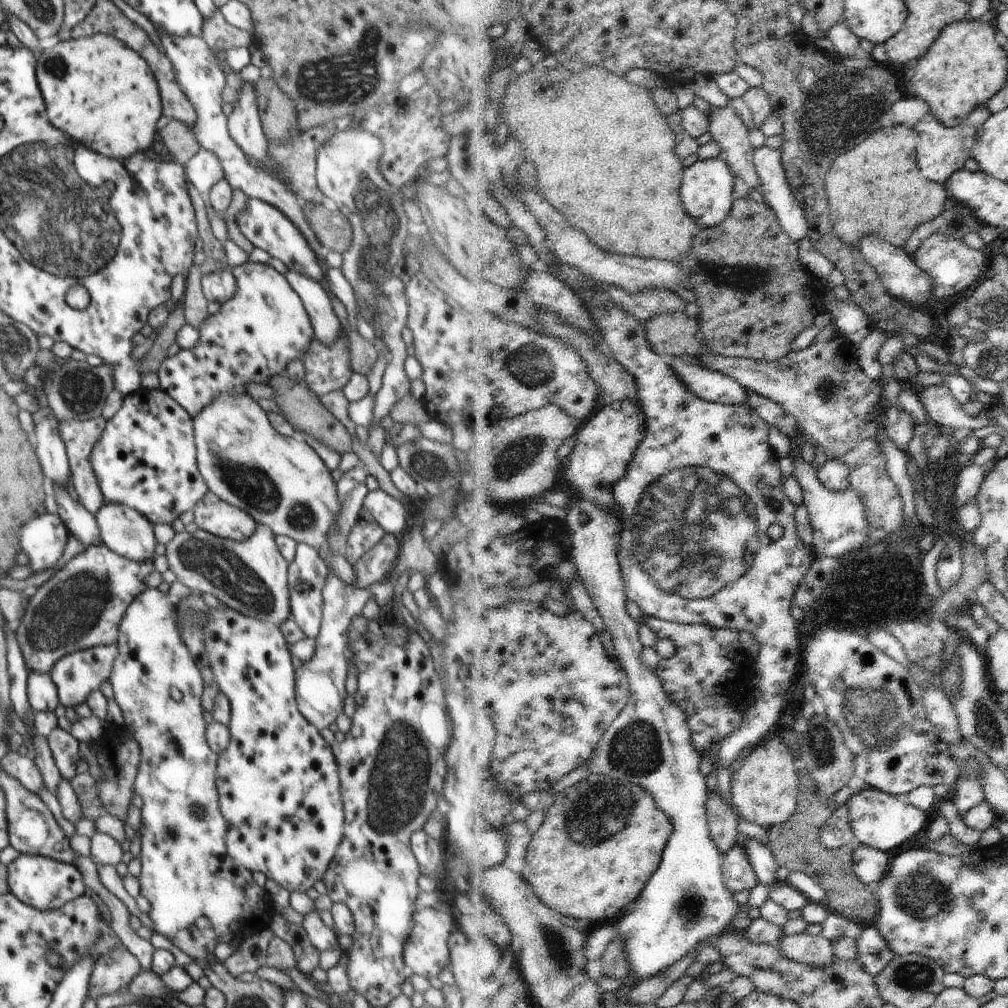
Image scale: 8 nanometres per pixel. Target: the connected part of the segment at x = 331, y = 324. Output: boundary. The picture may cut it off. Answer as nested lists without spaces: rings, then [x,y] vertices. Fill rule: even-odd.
[[[292,269],[284,274],[284,278],[304,302],[314,328],[314,337],[326,346],[334,344],[336,338],[340,338],[342,325],[334,312],[327,287]]]

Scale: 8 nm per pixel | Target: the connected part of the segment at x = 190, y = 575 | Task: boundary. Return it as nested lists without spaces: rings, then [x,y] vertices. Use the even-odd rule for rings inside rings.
[[[258,525],[248,540],[235,540],[209,536],[202,529],[189,534],[176,533],[165,544],[169,569],[177,581],[194,592],[212,594],[232,610],[244,616],[275,624],[290,619],[290,588],[288,588],[288,559],[278,550],[275,535]]]

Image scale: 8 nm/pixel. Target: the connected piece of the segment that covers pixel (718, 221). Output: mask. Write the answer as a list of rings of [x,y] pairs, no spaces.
[[[721,155],[708,160],[700,160],[693,164],[683,180],[682,198],[684,206],[692,218],[700,222],[700,228],[716,228],[723,225],[724,222],[732,216],[732,210],[735,209],[736,196],[736,174],[732,170],[731,163]]]

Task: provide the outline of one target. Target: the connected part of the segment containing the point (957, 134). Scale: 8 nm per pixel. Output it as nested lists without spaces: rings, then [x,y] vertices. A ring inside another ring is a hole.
[[[984,104],[958,126],[947,127],[932,113],[924,114],[914,126],[917,136],[916,164],[920,170],[920,176],[932,182],[944,183],[952,174],[962,169],[964,162],[972,157],[980,128],[990,118],[990,115],[988,105]]]

